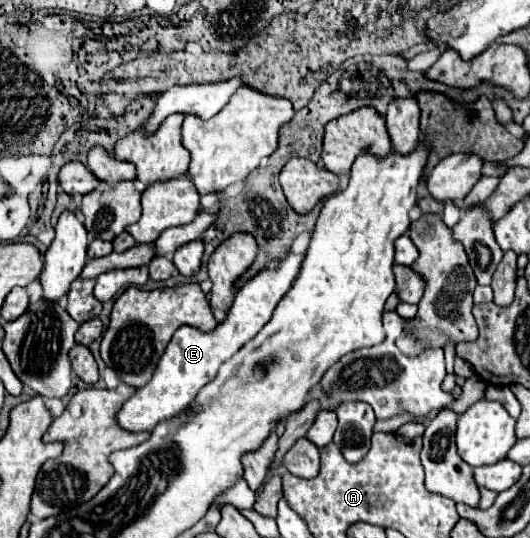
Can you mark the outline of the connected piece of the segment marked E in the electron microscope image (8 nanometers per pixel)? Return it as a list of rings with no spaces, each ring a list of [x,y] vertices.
[[[288,253],[280,261],[280,267],[276,271],[264,269],[250,283],[242,285],[236,293],[234,305],[226,321],[220,323],[212,333],[196,333],[196,329],[186,325],[180,327],[168,343],[162,359],[158,361],[152,379],[144,387],[136,389],[136,393],[116,413],[118,425],[132,433],[152,431],[156,423],[164,421],[166,417],[176,417],[176,413],[182,413],[194,401],[198,391],[216,377],[220,365],[228,361],[242,345],[246,345],[258,333],[258,329],[266,325],[266,321],[272,317],[272,311],[276,309],[276,303],[286,295],[292,281],[296,279],[302,257],[304,255]]]

